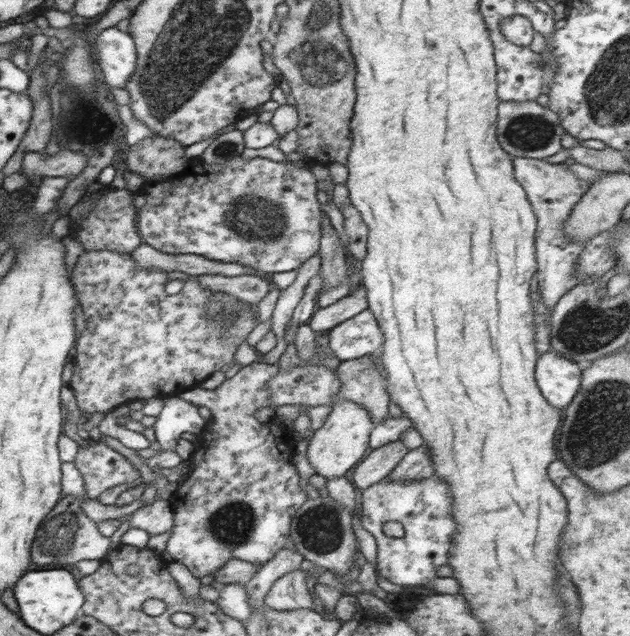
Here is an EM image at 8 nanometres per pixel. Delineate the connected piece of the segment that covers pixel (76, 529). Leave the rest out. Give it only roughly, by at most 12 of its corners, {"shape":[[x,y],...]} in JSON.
{"shape":[[73,494],[40,523],[36,564],[103,560],[104,536]]}

